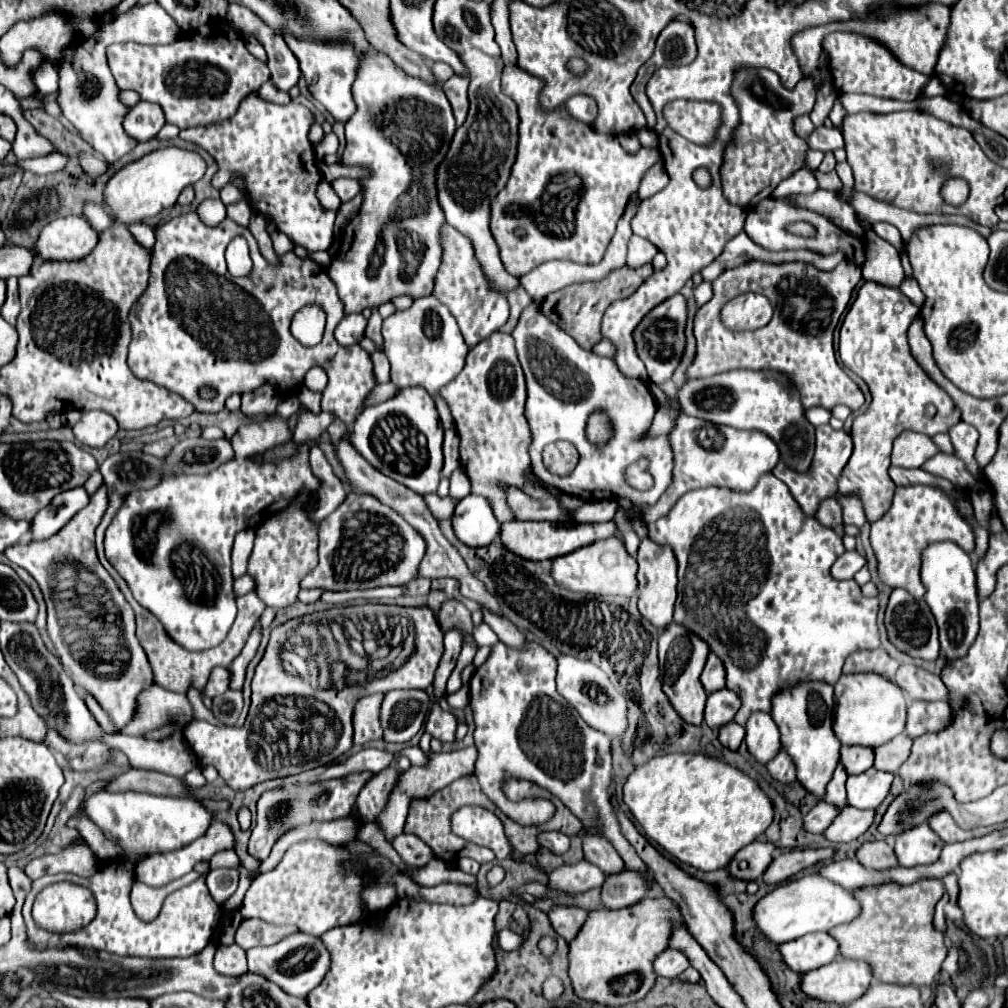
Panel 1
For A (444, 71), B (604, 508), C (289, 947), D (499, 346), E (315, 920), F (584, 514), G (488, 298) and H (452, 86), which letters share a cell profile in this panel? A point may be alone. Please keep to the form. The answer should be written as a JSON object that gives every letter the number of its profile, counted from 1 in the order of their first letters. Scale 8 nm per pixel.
{"A":1,"B":2,"C":3,"D":4,"E":5,"F":2,"G":6,"H":7}

